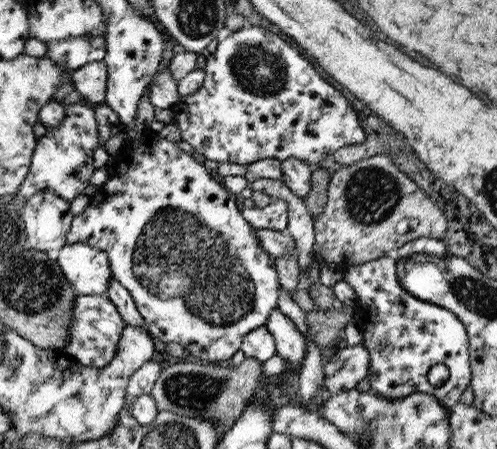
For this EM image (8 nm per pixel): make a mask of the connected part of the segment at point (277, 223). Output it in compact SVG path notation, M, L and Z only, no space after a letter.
M283 199L272 200L265 208L253 208L241 203L241 217L253 228L268 228L285 231L287 224L287 205Z

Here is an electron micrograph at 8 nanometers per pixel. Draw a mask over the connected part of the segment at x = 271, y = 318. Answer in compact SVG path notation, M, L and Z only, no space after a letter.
M277 307L269 313L264 325L273 337L276 354L288 362L288 368L284 372L296 372L298 376L300 362L306 351L303 335L299 334L291 319Z

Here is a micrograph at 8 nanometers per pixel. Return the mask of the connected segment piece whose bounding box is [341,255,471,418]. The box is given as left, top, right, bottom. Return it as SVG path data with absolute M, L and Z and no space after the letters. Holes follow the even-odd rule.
M392 255L368 260L366 263L349 265L343 271L341 278L351 285L356 294L351 321L359 328L362 336L361 343L364 344L369 355L366 376L371 388L370 392L377 397L391 400L401 400L414 393L430 395L444 408L448 418L450 410L459 402L461 393L470 386L471 373L465 327L452 312L407 294L398 283L395 264ZM433 364L444 364L448 370L448 377L440 386L429 385L425 377L427 370Z

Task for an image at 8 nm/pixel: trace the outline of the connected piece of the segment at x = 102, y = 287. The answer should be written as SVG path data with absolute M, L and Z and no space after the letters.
M74 242L64 243L53 256L75 295L105 294L111 270L103 251Z

